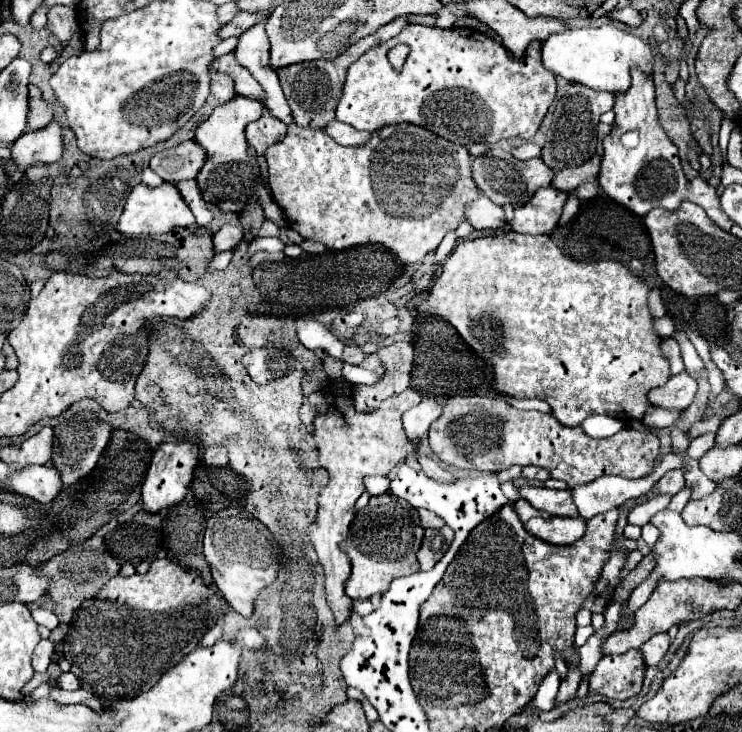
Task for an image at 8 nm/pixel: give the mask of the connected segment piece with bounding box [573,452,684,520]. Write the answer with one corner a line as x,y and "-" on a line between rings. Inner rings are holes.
671,452
662,458
659,466
647,478
627,480
621,476
603,476
591,484
575,486
573,498
579,508
579,514
585,520
589,520
595,514
621,506
629,498
637,498
637,496
649,492
666,472
681,468
683,461
683,457

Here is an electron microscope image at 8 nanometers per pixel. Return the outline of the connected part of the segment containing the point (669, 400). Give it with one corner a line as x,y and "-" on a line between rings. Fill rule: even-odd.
681,372
677,376
671,376
671,380
665,386
649,390
647,398
653,406
665,408
665,410
685,410
695,396
697,382
687,372

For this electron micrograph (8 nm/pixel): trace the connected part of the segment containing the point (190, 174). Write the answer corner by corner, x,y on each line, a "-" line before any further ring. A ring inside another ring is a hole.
189,140
157,152
151,158
151,168
165,182
179,182
196,178
207,159
204,149
195,141

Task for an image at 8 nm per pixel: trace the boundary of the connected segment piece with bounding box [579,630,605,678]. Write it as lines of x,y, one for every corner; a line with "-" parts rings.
599,630
599,632
595,632
595,636
589,638
589,642
585,646
579,648
579,656
581,656
581,660
579,660
579,672
581,672
581,678
589,676
595,670
597,662
601,660
601,644
603,642
605,642
603,630

